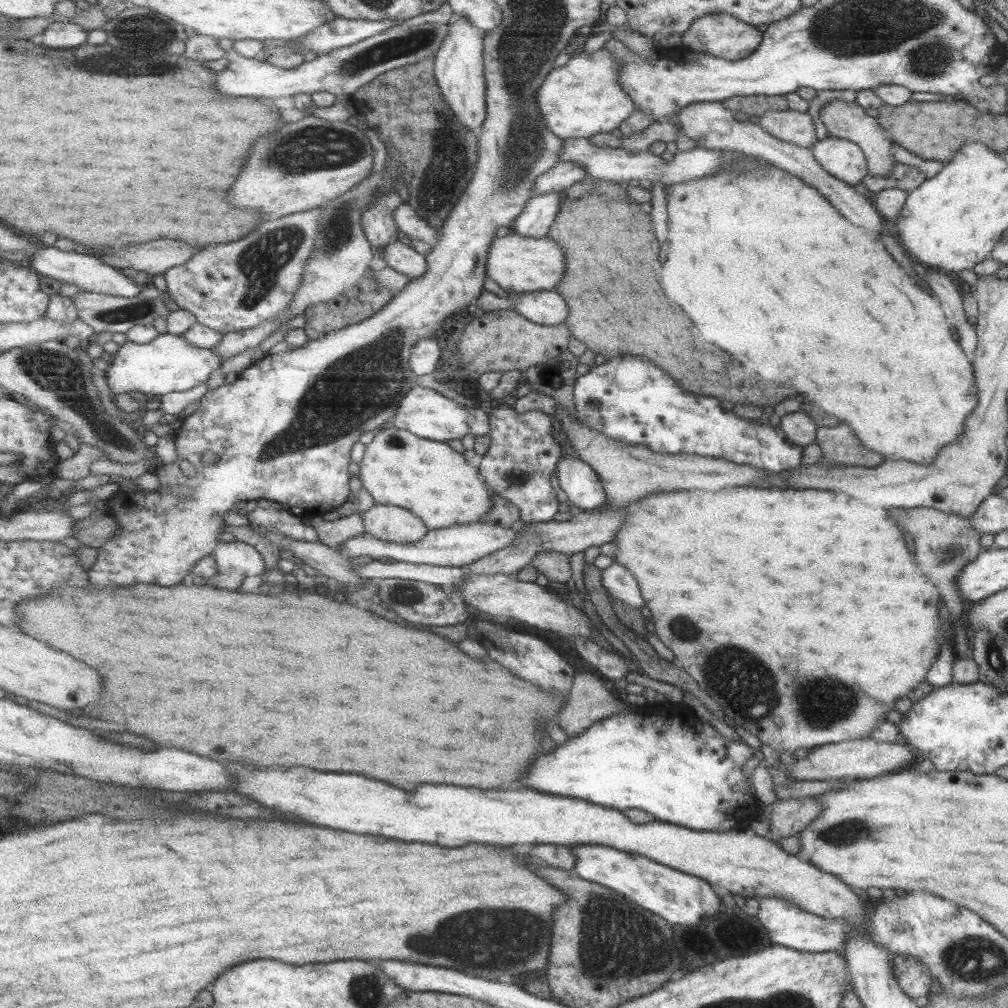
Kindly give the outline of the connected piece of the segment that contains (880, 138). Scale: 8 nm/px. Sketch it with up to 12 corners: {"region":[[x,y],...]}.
{"region":[[827,102],[830,136],[854,142],[869,175],[887,178],[892,139],[859,104]]}

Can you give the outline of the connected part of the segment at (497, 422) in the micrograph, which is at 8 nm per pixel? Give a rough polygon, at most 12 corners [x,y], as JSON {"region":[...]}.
{"region":[[493,407],[486,484],[554,521],[563,450],[553,415]]}

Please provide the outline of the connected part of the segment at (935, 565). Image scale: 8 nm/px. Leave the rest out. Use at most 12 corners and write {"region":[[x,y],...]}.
{"region":[[891,508],[945,606],[965,616],[957,576],[983,551],[967,517]]}

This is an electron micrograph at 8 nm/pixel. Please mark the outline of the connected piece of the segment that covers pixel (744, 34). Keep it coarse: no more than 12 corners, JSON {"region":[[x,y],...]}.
{"region":[[727,13],[694,18],[682,46],[731,62],[761,43],[756,26]]}

